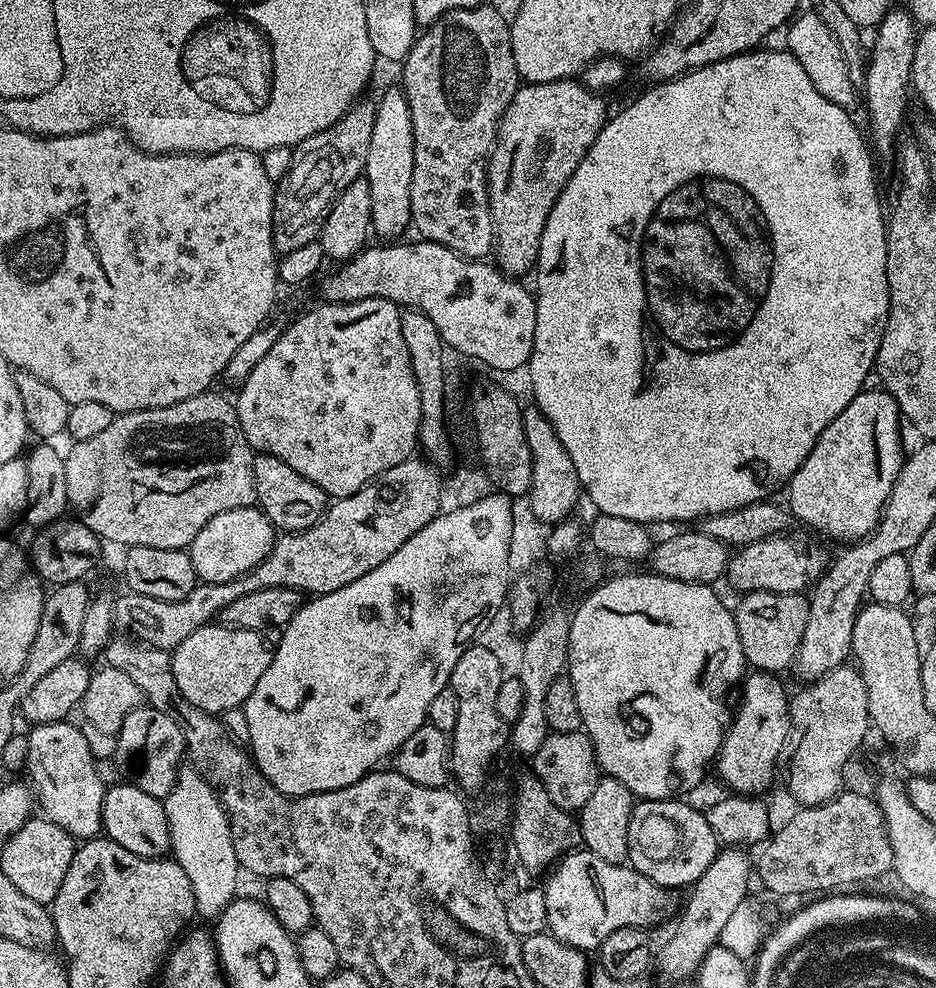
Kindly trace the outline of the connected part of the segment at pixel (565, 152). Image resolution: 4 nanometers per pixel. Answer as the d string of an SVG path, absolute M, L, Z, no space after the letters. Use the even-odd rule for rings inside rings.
M576 78L541 84L525 83L516 89L510 106L500 119L500 127L496 129L496 144L487 158L488 205L496 231L494 256L500 259L499 267L507 275L520 278L523 272L531 273L535 269L542 230L546 230L546 218L550 218L554 202L558 202L566 182L570 182L574 170L578 170L582 158L590 146L594 146L598 134L604 128L604 100L603 95L591 92Z

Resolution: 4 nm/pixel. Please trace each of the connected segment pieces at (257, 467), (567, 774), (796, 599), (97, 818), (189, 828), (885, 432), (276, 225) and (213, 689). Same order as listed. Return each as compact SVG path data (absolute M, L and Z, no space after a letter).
M263 454L253 455L252 477L256 491L256 504L260 511L266 514L266 518L272 523L273 529L279 530L281 533L287 534L306 530L319 522L328 510L330 498L327 494L318 486L314 486L314 482L310 482L310 478L302 478L302 474L298 474L298 470L290 470L290 466L286 466L286 462L282 462L278 458Z
M553 732L538 746L535 756L531 757L531 771L540 785L550 794L550 802L569 814L579 813L582 806L594 794L594 786L602 775L596 760L596 751L587 732Z
M746 592L739 599L734 615L745 661L757 672L780 674L783 668L791 669L802 630L806 630L807 599L795 592Z
M59 720L53 724L35 725L27 733L27 779L34 789L35 799L45 817L66 830L77 841L91 840L101 835L104 819L102 806L106 783L96 769L92 744L84 737L85 729L73 722Z
M191 766L181 767L170 794L163 797L162 803L170 830L170 852L176 864L186 870L186 878L190 878L190 890L194 890L196 899L196 916L215 918L237 895L236 883L242 877L240 863L234 854L228 812L220 803L216 789L211 788Z
M875 387L861 390L822 430L814 450L786 485L791 515L843 542L855 542L876 529L906 459L900 449L900 408L889 392Z
M368 99L357 100L342 119L334 122L334 126L295 145L295 159L290 170L286 178L275 185L272 237L277 253L298 250L298 246L306 246L306 242L317 239L337 196L350 186L350 182L361 179L376 117L377 101Z
M219 622L194 630L194 634L171 653L172 673L174 682L178 682L178 690L204 712L222 714L241 707L246 698L254 694L258 678L266 674L266 666L272 661L274 644L266 637L264 632L230 628Z

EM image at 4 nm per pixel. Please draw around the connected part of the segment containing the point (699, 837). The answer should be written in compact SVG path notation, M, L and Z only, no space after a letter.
M683 799L640 800L632 809L630 830L628 831L627 863L637 868L646 878L663 888L687 889L695 884L706 866L714 862L718 851L718 841L710 822L706 822L701 809L683 804Z

